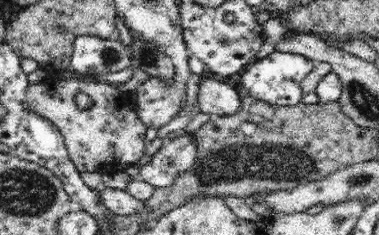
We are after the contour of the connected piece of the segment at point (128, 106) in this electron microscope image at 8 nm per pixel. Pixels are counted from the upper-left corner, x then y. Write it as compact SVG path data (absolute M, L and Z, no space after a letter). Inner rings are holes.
M58 79L54 84L29 83L26 103L30 110L47 118L62 133L70 160L79 172L112 173L137 163L144 154L147 126L134 109L131 98L110 83L94 83L78 79ZM76 92L92 98L92 106L80 109L74 101Z

